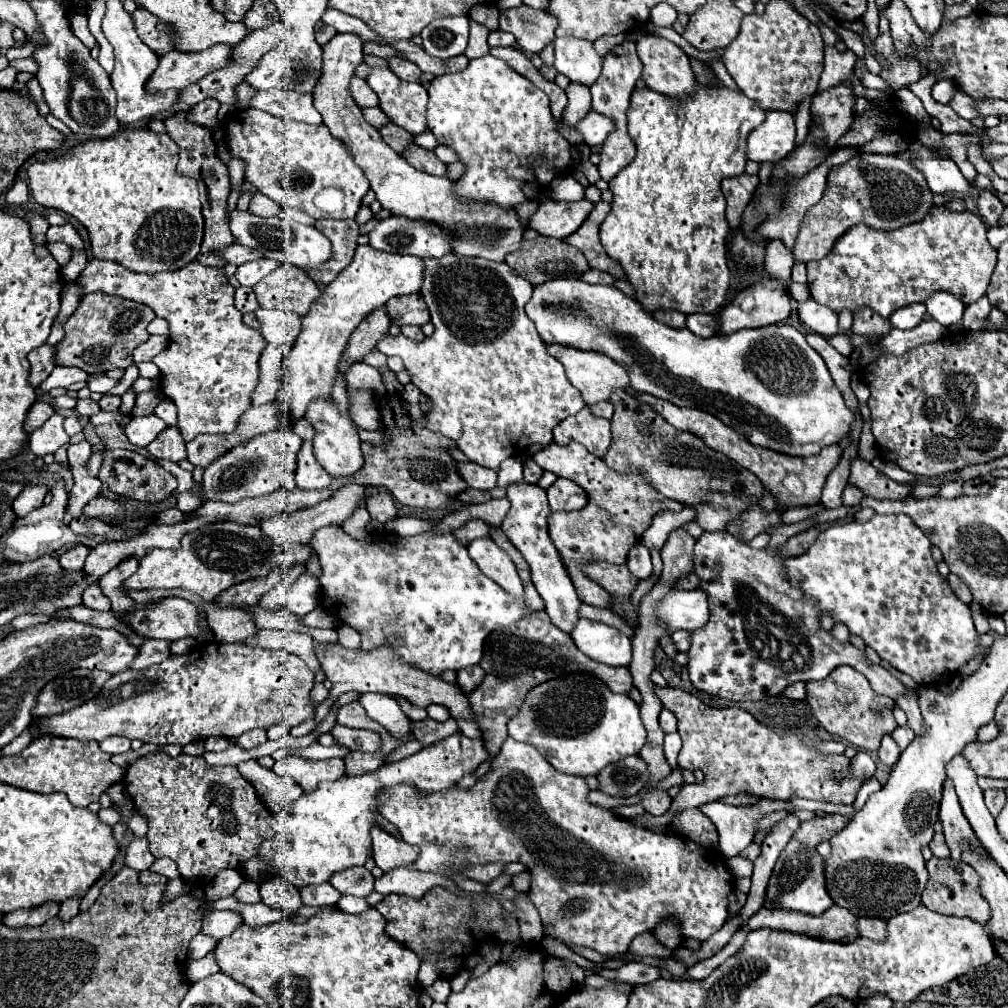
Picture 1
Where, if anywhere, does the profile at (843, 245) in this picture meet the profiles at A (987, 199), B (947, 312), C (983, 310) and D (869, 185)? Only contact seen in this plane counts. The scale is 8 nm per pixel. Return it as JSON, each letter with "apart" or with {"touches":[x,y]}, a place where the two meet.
{"A":{"touches":[983,220]},"B":{"touches":[948,293]},"C":{"touches":[975,301]},"D":{"touches":[870,227]}}

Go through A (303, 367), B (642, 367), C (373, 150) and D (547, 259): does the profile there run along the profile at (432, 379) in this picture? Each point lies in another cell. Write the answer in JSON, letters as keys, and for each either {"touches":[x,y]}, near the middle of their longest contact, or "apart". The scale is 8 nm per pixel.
{"A":{"touches":[422,275]},"B":{"touches":[531,319]},"C":{"touches":[478,257]},"D":{"touches":[518,273]}}

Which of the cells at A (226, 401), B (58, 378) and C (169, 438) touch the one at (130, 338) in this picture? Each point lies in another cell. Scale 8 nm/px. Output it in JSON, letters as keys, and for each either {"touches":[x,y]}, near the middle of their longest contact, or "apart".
{"A":{"touches":[123,298]},"B":{"touches":[74,366]},"C":"apart"}

